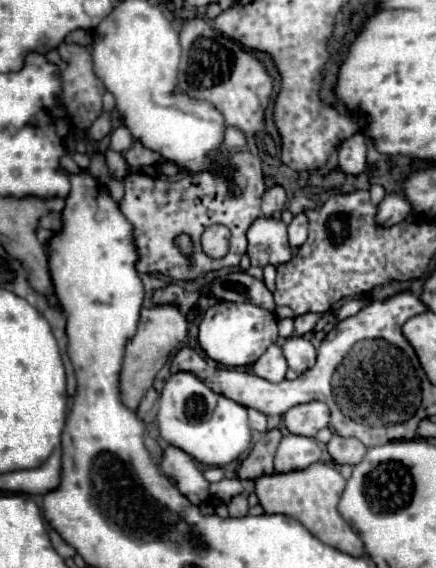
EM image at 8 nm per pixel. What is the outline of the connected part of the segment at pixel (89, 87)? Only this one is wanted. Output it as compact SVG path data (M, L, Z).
M61 44L59 54L63 60L67 60L67 68L63 70L63 96L65 96L65 106L71 114L73 124L79 130L89 130L89 126L95 122L95 118L101 114L101 98L105 94L105 86L101 80L97 80L93 72L93 60L87 48L75 46L75 44Z

